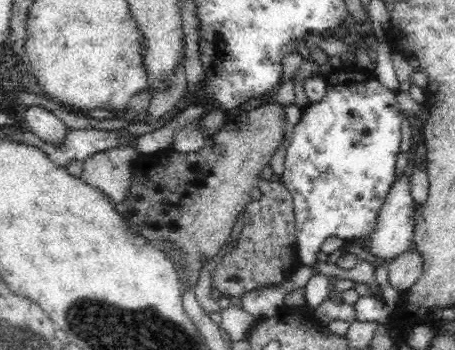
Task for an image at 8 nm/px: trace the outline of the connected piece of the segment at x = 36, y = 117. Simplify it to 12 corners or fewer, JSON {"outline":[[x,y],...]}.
{"outline":[[42,106],[28,107],[22,124],[50,145],[68,128]]}

